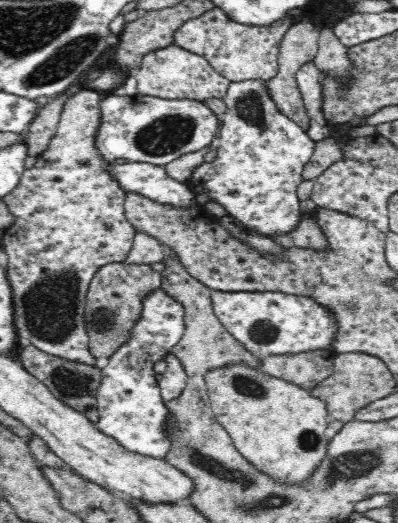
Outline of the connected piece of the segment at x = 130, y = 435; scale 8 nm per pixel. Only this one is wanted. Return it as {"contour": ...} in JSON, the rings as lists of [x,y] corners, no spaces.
{"contour":[[[158,288],[148,293],[142,302],[140,320],[131,328],[128,342],[108,357],[108,364],[101,369],[100,386],[96,393],[99,415],[96,428],[115,438],[130,452],[164,459],[170,450],[170,437],[166,430],[170,412],[156,381],[154,365],[170,354],[170,350],[182,339],[184,318],[184,306],[164,290]]]}

